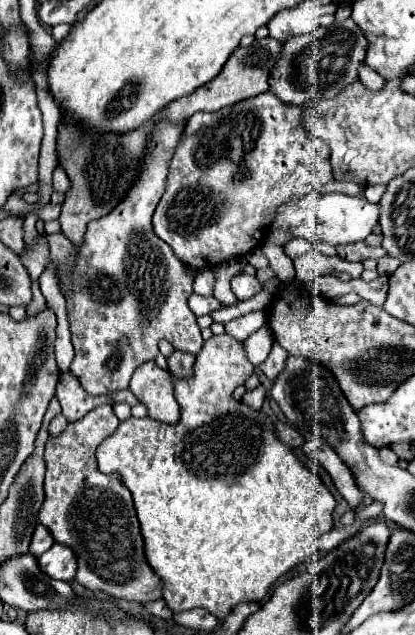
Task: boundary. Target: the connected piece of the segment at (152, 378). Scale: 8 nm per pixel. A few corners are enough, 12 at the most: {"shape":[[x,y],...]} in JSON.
{"shape":[[148,361],[134,371],[130,391],[148,417],[178,421],[170,373]]}

